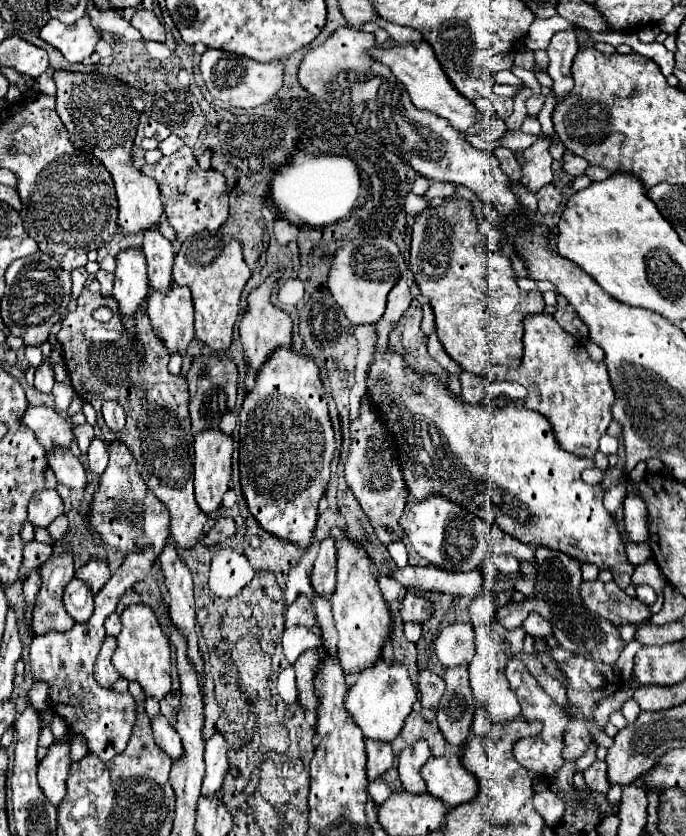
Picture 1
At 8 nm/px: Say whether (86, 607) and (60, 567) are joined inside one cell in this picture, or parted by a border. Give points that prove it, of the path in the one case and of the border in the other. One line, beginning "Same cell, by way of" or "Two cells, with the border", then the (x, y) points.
Two cells, with the border (75, 577), (66, 586), (63, 597), (68, 614), (77, 623)

